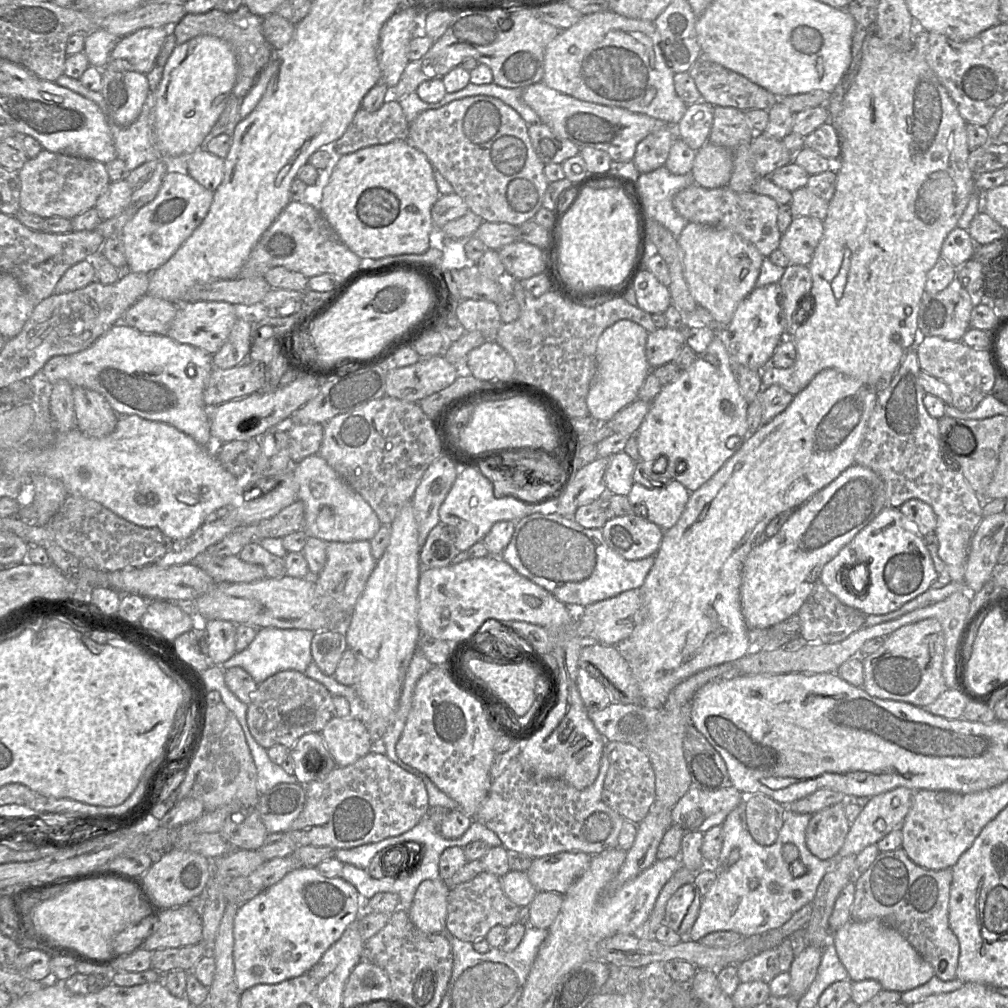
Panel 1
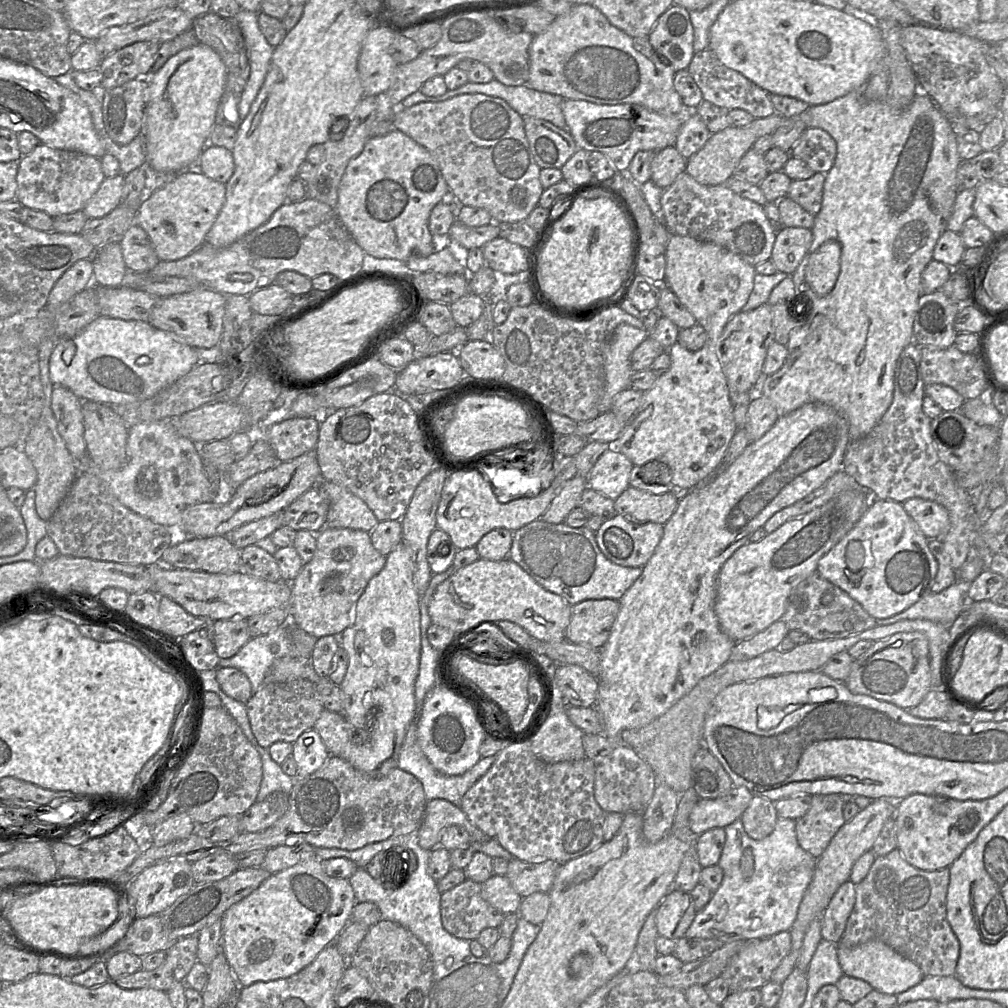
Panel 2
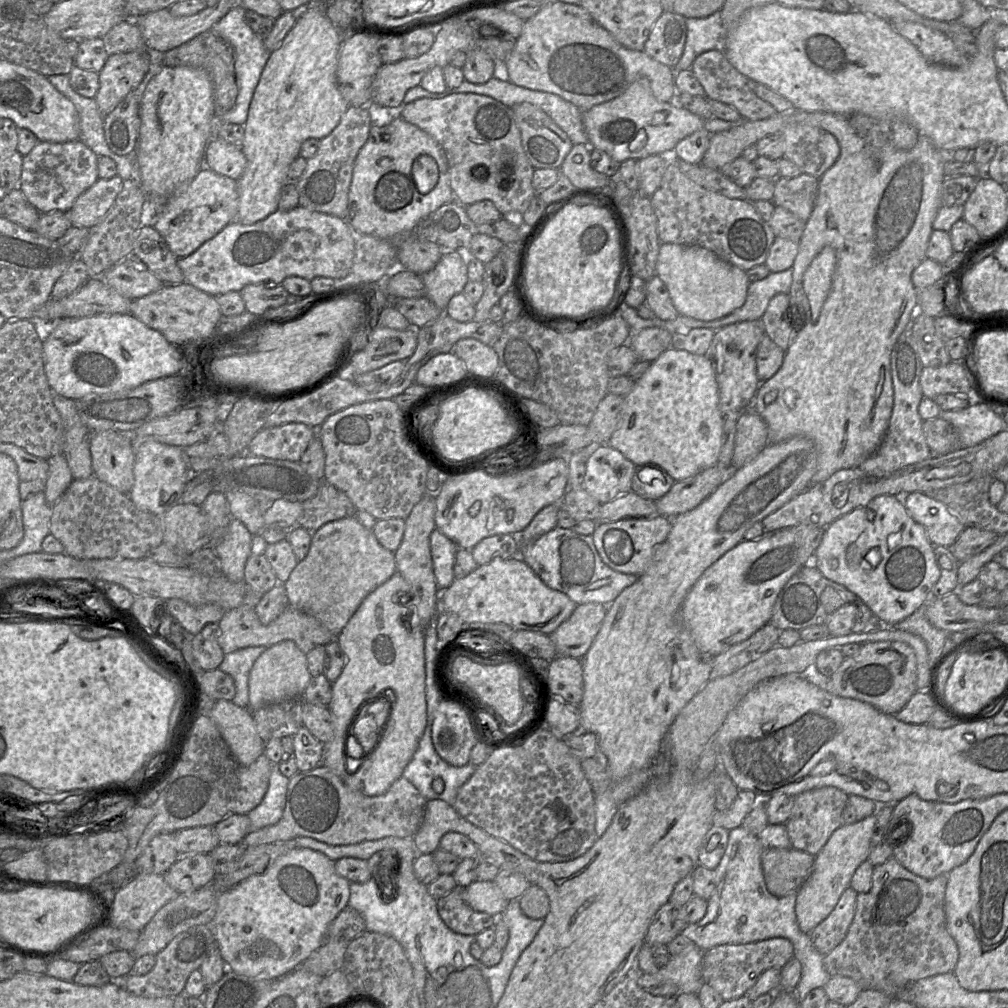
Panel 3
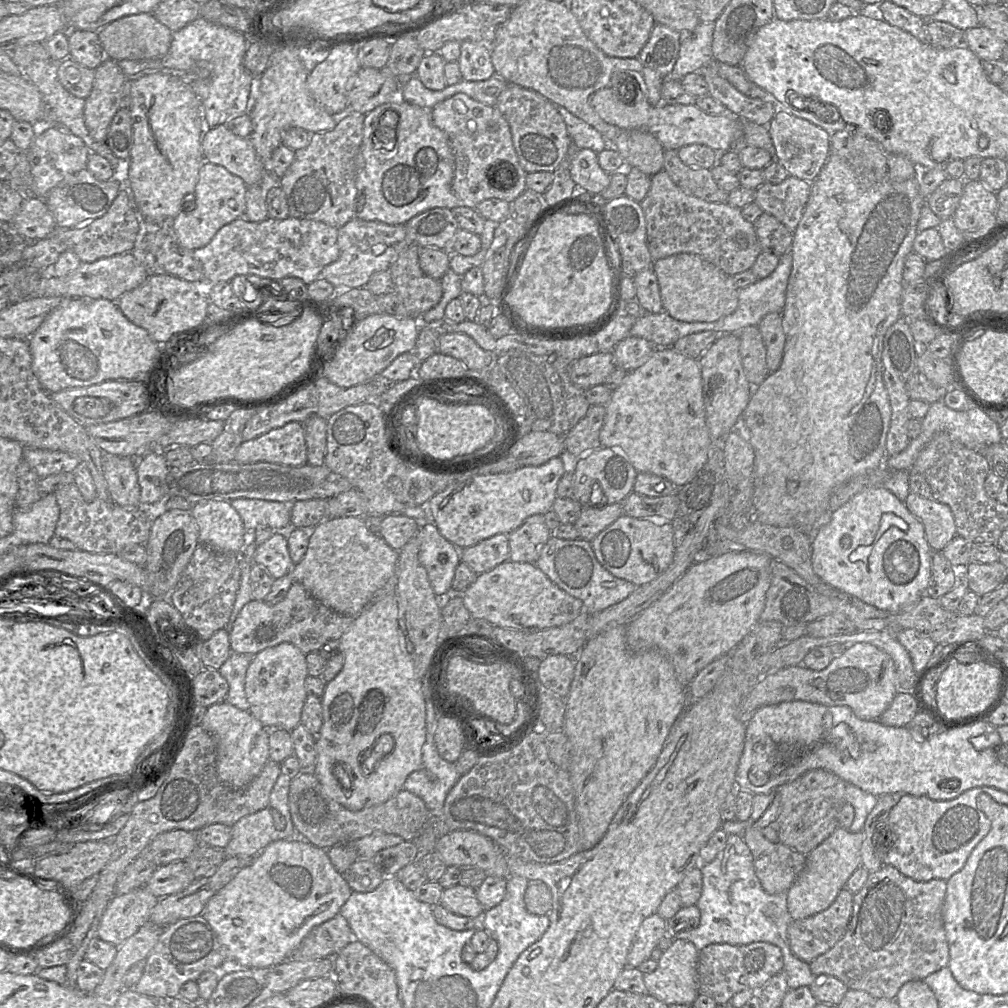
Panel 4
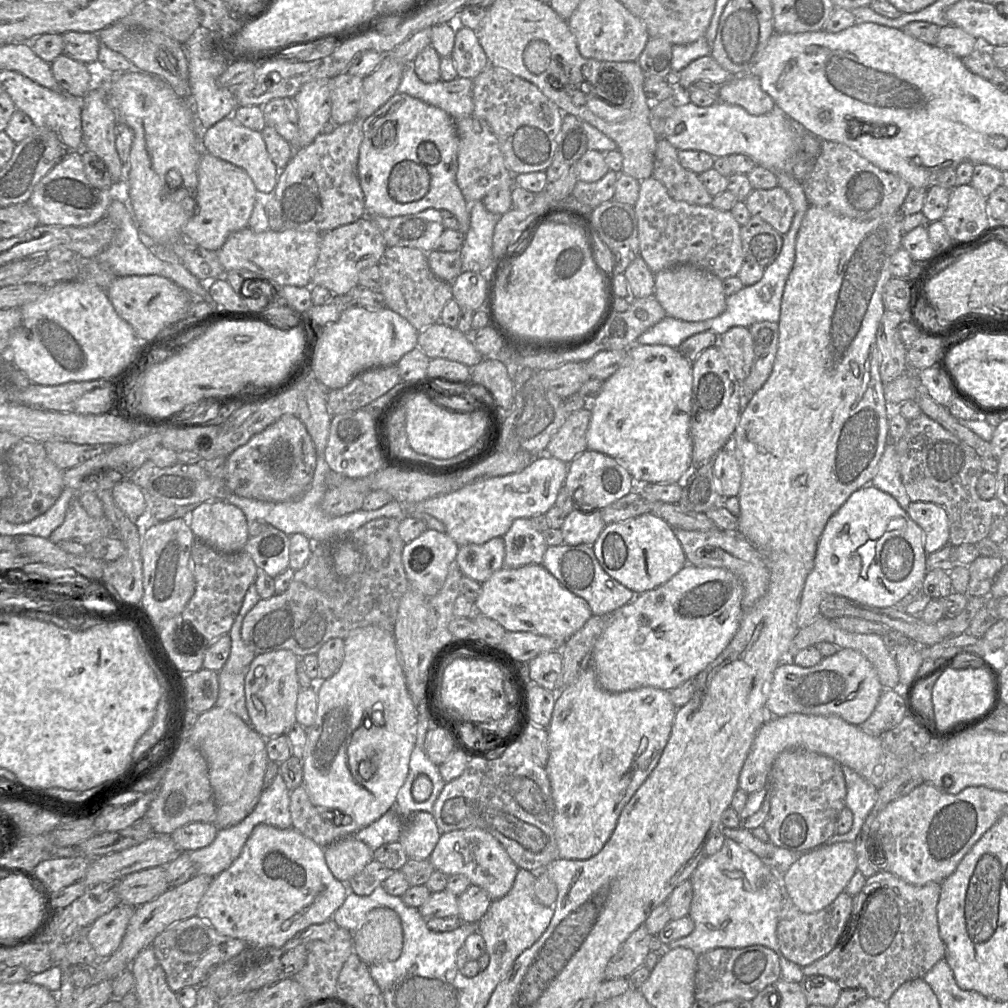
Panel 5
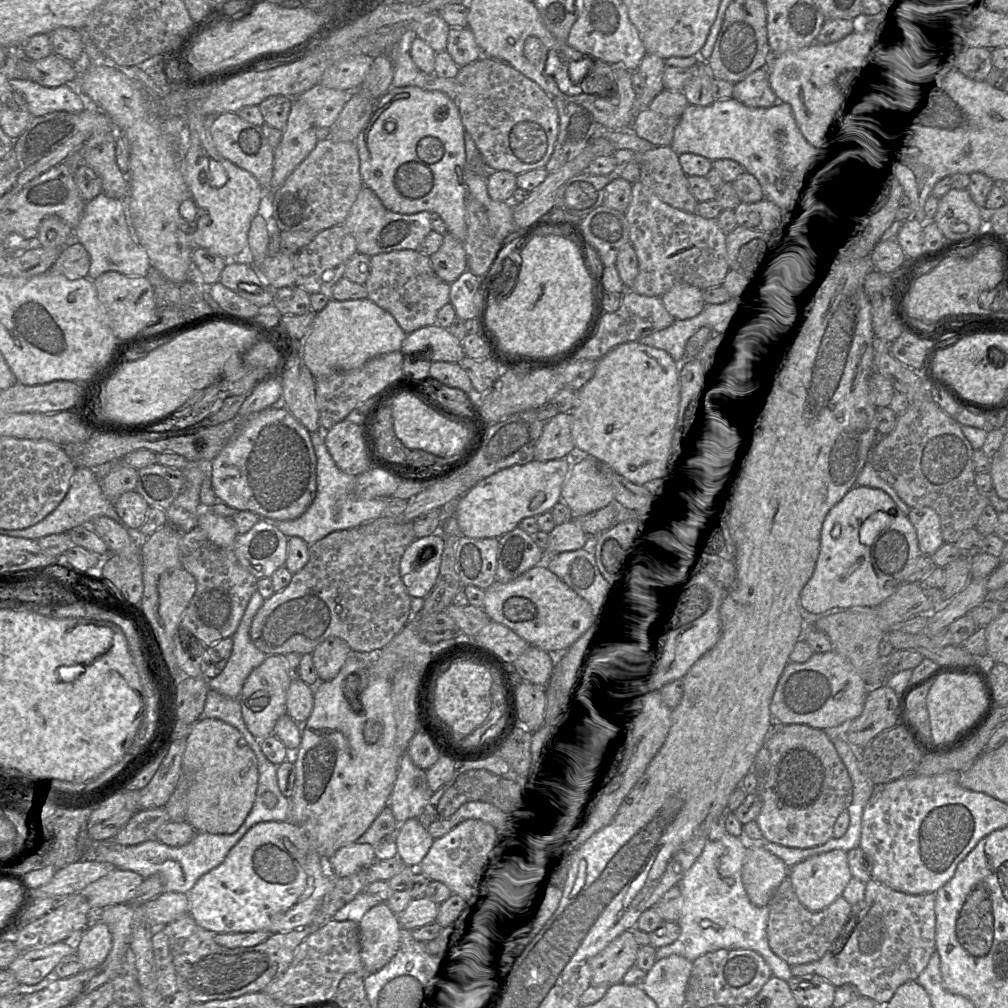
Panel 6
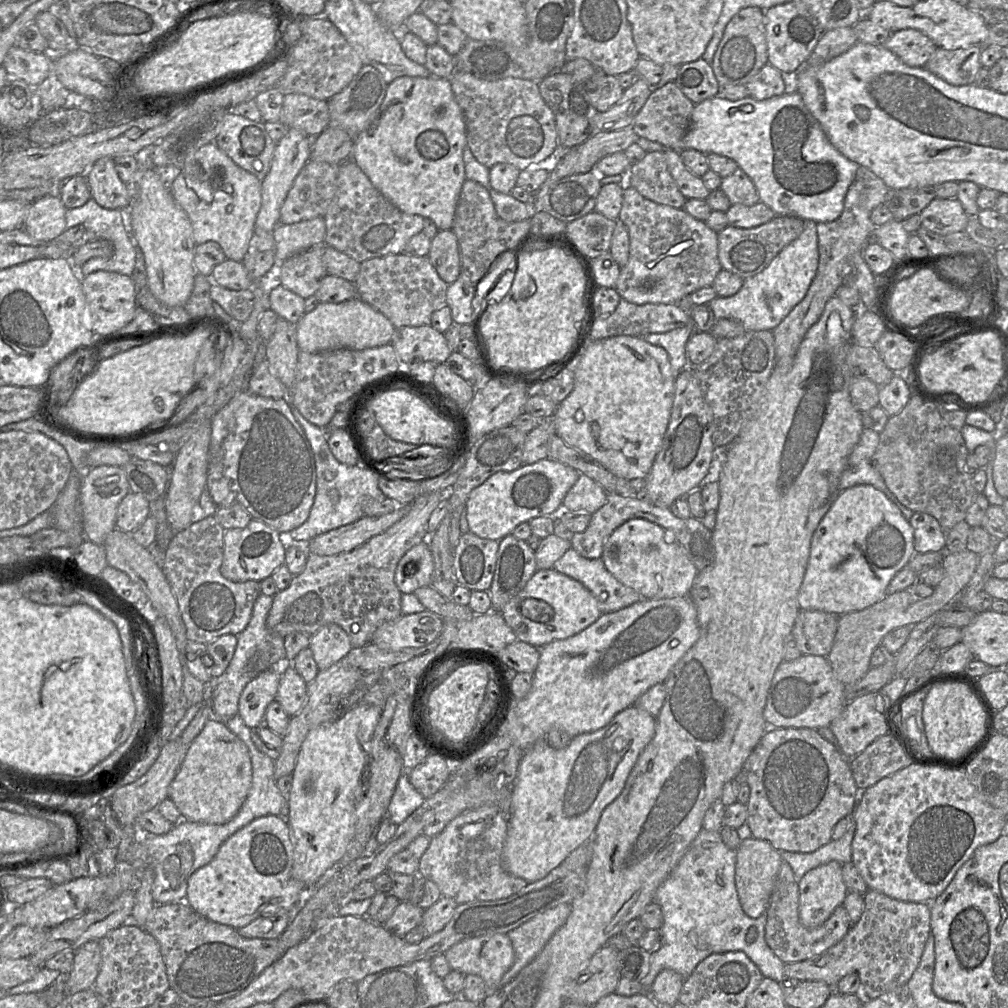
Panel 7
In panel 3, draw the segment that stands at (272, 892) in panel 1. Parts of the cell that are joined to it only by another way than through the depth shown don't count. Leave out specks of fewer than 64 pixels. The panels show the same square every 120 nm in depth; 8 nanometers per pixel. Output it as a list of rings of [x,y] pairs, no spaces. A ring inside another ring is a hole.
[[[296,847],[276,859],[263,873],[221,890],[212,922],[217,946],[229,970],[254,979],[276,980],[296,969],[326,940],[329,924],[348,906],[350,882],[335,871],[335,861],[325,854]]]

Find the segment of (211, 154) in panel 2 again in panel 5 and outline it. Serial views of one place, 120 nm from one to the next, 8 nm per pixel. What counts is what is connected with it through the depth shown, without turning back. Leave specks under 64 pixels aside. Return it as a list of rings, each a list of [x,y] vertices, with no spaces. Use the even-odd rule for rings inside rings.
[[[232,116],[226,117],[203,131],[202,151],[242,168],[251,177],[257,191],[274,191],[280,169],[272,161],[262,134],[239,124]]]

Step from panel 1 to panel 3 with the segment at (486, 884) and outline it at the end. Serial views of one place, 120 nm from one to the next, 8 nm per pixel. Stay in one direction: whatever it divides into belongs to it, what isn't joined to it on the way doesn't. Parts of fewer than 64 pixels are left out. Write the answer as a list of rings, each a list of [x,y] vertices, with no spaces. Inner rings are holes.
[[[457,886],[437,900],[439,916],[453,932],[477,935],[487,928],[494,928],[498,916],[473,910],[463,899],[465,887]]]

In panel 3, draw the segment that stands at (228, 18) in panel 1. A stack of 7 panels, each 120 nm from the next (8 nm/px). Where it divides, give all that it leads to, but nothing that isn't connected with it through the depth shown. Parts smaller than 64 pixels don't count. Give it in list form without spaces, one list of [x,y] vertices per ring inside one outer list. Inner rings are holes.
[[[204,31],[175,48],[164,52],[162,64],[163,67],[189,66],[205,71],[212,84],[214,115],[216,118],[221,118],[234,106],[238,94],[234,50],[227,41],[217,37],[211,31]]]

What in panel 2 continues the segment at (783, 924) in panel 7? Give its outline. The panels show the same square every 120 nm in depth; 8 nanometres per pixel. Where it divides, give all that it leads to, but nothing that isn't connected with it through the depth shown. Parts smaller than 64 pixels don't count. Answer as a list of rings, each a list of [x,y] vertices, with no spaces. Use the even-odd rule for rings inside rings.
[[[849,879],[838,888],[832,897],[822,914],[822,939],[835,944],[841,940],[847,920],[855,904],[855,886]]]

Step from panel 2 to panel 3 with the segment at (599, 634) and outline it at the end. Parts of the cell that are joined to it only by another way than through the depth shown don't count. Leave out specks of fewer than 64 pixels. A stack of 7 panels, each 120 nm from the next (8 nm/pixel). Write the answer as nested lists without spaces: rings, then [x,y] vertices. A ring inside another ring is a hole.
[[[597,602],[577,605],[571,616],[549,634],[558,656],[583,658],[601,628],[606,611],[607,606]]]

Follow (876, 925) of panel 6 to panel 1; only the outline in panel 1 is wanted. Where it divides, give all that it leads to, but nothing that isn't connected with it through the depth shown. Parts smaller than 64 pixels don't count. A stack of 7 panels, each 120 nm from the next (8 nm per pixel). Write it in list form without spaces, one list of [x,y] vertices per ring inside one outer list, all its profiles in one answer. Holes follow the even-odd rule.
[[[900,847],[879,852],[870,867],[854,879],[855,894],[851,906],[851,920],[876,920],[899,932],[933,968],[934,975],[942,981],[956,979],[959,958],[959,942],[950,929],[948,904],[952,883],[952,869],[928,870],[915,864]]]

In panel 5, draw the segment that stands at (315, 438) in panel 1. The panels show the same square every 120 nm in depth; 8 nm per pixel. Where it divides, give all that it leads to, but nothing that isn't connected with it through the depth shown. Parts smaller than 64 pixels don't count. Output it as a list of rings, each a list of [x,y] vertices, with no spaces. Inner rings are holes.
[[[284,415],[227,457],[225,482],[229,493],[270,502],[295,500],[309,488],[317,450],[296,415]]]

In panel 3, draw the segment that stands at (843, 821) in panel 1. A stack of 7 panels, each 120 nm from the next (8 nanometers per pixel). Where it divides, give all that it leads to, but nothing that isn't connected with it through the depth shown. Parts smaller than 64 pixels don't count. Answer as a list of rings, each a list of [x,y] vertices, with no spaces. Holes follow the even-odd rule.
[[[833,786],[815,788],[798,794],[791,815],[785,823],[792,846],[816,856],[832,833],[843,825],[843,811],[848,804],[848,796]]]

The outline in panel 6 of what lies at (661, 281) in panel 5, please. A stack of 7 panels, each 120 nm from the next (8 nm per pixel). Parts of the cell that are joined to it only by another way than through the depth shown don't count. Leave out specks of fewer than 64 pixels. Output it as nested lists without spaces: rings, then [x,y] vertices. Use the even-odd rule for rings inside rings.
[[[687,283],[674,285],[661,296],[661,300],[666,310],[680,320],[693,318],[706,305],[703,290]]]

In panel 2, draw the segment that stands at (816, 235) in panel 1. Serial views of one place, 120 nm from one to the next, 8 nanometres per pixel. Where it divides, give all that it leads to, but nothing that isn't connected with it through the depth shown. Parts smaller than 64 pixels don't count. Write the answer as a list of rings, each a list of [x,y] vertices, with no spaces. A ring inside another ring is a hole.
[[[783,227],[776,233],[770,259],[777,271],[792,275],[812,243],[809,228]]]

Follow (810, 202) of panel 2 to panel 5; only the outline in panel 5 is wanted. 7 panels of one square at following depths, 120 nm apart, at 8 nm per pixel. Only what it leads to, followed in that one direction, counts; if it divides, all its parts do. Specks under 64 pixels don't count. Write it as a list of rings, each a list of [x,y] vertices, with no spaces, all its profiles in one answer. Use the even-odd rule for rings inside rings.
[[[782,187],[753,189],[744,202],[751,216],[760,217],[781,235],[787,233],[795,212],[789,195]]]

